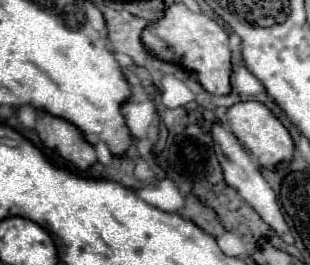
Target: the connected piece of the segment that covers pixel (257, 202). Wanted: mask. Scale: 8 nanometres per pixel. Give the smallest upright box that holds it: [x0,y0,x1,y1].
[212,123,294,245]

